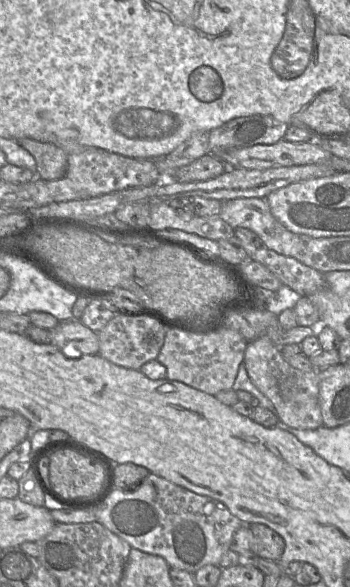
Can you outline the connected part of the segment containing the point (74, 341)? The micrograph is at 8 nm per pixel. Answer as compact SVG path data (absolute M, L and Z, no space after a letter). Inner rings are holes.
M77 319L59 321L59 324L50 330L50 344L70 358L78 358L82 354L99 355L97 333Z

